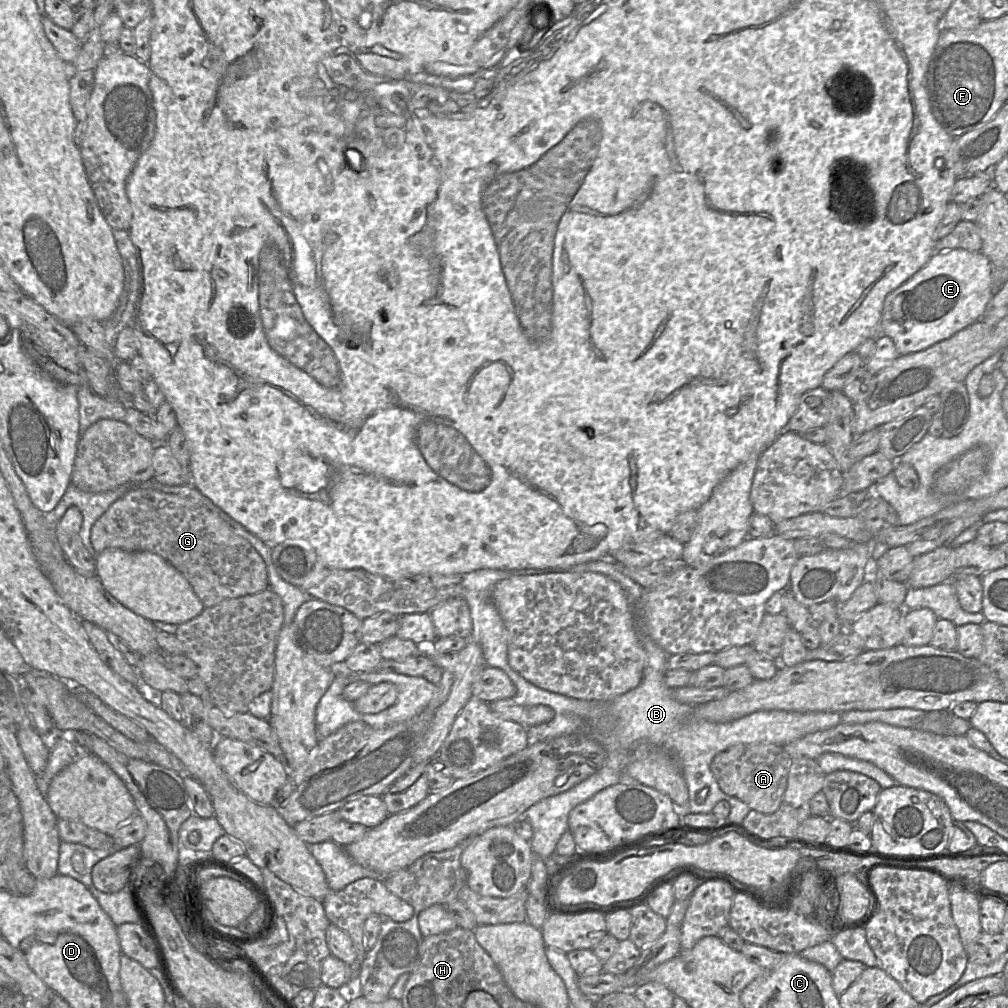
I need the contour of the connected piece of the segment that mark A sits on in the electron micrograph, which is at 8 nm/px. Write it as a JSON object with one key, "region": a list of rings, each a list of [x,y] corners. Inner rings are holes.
{"region":[[[772,743],[737,744],[718,753],[710,770],[725,794],[735,797],[751,810],[770,815],[777,811],[787,788],[791,757],[783,747]]]}

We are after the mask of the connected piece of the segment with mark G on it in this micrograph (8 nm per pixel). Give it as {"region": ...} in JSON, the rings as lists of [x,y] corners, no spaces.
{"region":[[[133,487],[112,503],[93,525],[91,543],[97,554],[117,548],[162,556],[188,580],[205,608],[269,587],[267,566],[261,555],[248,540],[235,534],[219,513],[154,489]]]}

